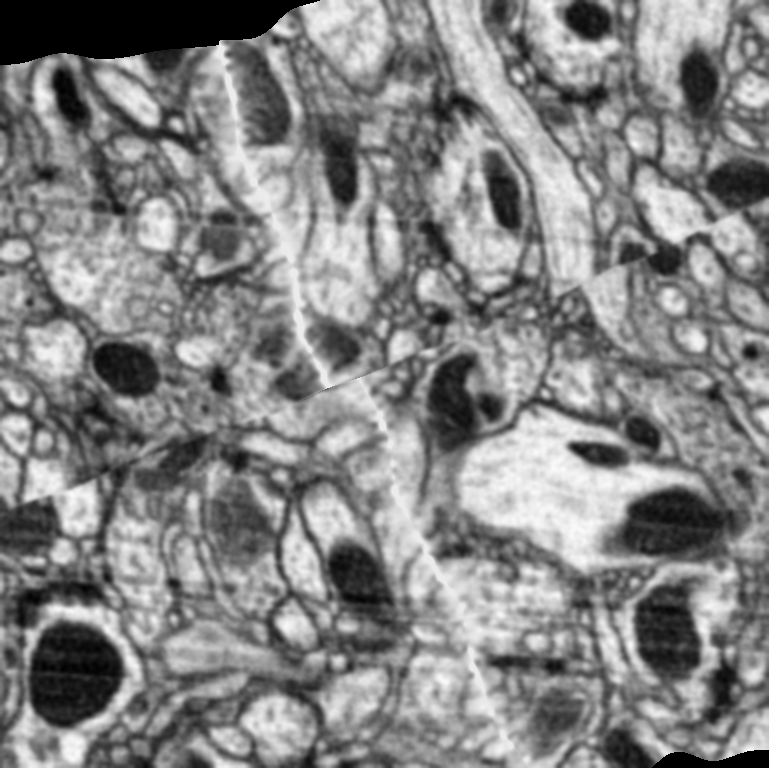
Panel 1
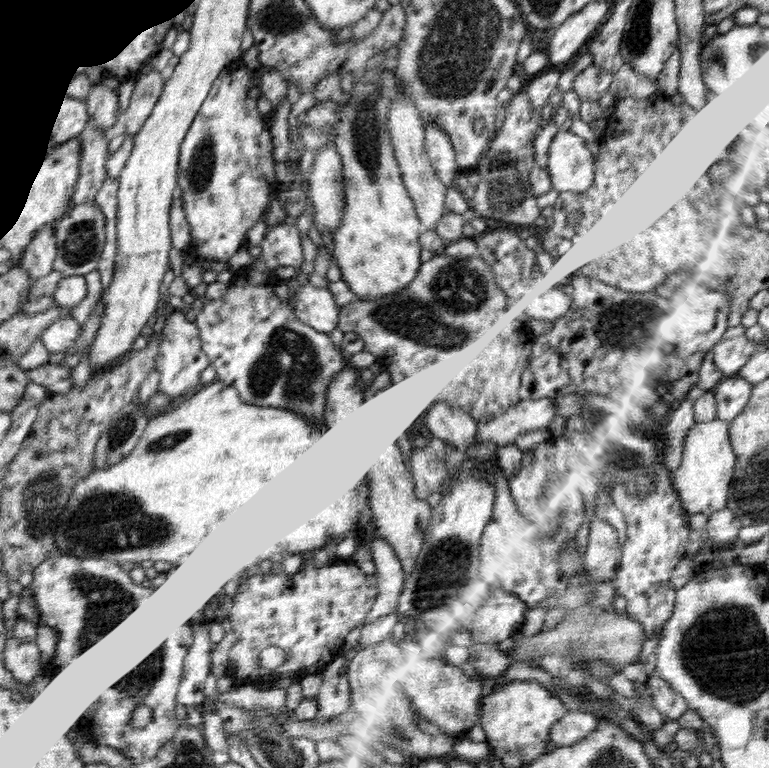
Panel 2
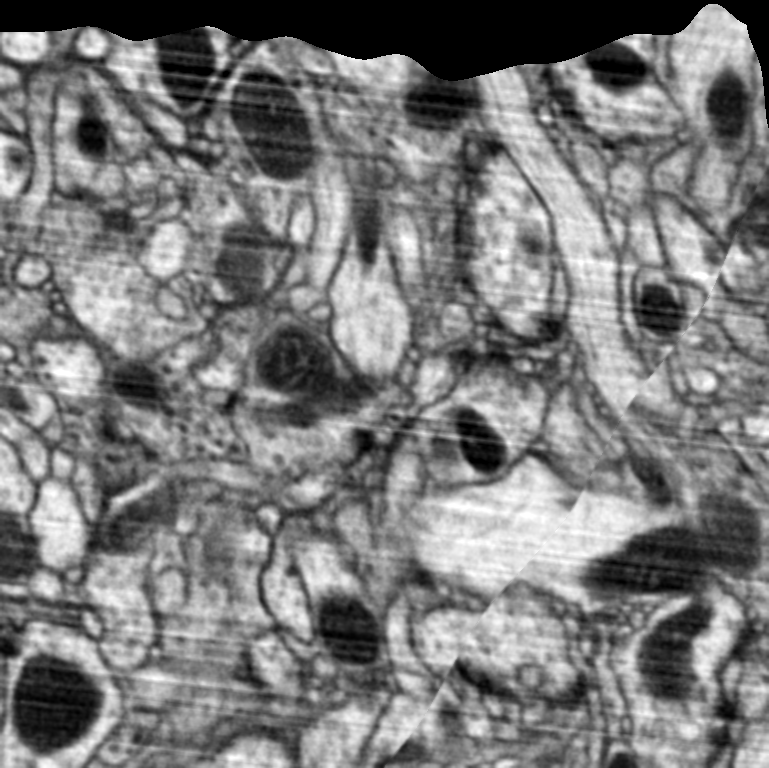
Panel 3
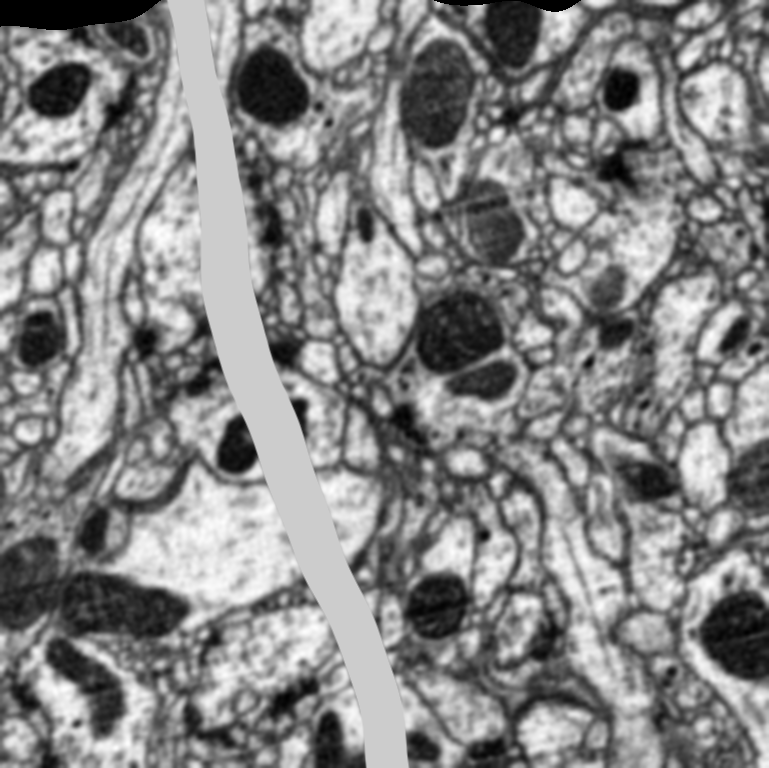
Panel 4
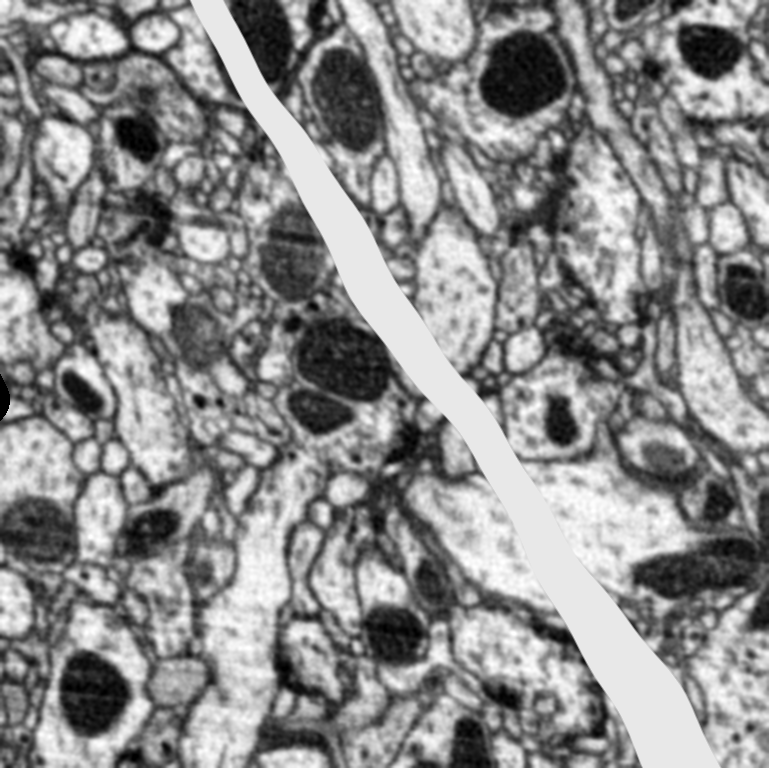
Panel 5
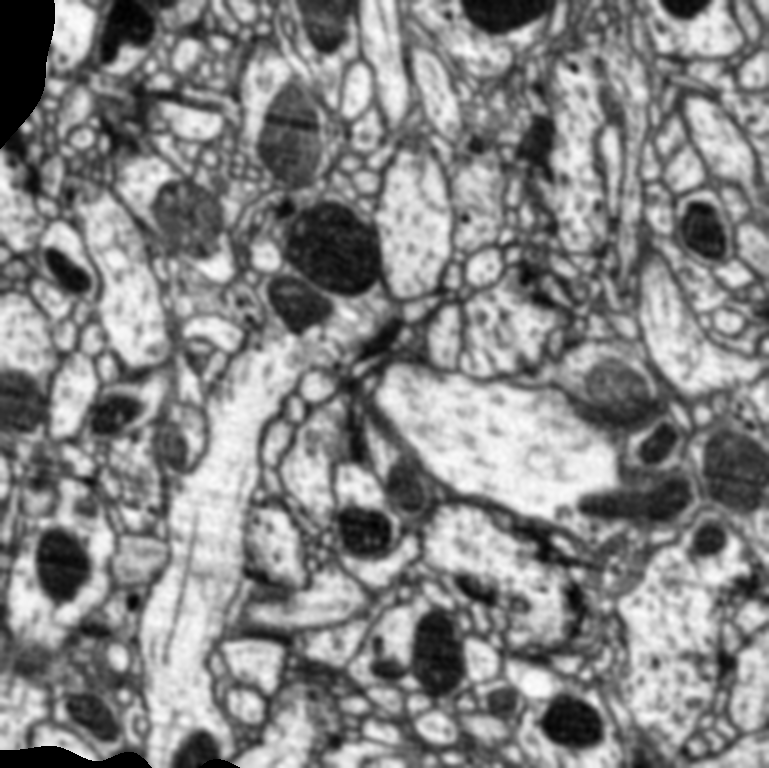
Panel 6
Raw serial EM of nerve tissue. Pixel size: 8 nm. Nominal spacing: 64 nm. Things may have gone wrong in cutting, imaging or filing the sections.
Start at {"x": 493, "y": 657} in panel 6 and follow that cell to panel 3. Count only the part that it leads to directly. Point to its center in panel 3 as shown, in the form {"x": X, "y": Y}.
{"x": 476, "y": 720}

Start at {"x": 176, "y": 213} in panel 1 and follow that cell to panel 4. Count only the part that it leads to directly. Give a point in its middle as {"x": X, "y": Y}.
{"x": 573, "y": 206}

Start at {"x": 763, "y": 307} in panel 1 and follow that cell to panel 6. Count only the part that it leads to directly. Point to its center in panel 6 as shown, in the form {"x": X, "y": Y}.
{"x": 755, "y": 247}

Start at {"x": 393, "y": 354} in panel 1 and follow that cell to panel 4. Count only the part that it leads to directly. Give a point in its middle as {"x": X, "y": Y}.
{"x": 317, "y": 359}

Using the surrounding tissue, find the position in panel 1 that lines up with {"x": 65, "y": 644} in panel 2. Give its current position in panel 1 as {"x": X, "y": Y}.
{"x": 711, "y": 649}

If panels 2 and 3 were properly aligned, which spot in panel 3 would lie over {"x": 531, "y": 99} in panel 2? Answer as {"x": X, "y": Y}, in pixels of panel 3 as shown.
{"x": 207, "y": 181}

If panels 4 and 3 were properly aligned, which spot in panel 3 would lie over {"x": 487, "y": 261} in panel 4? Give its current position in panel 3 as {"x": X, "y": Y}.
{"x": 255, "y": 298}

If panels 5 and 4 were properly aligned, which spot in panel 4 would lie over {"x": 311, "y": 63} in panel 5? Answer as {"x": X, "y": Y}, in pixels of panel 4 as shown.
{"x": 468, "y": 51}

